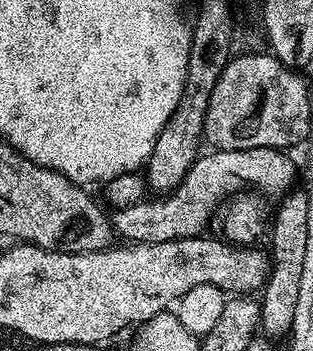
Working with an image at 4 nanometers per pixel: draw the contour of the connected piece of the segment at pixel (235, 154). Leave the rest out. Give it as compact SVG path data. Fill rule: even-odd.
M219 148L217 152L203 152L194 162L193 167L184 175L180 187L176 187L161 199L147 199L117 210L113 214L115 217L112 217L112 225L117 236L119 233L122 237L128 237L127 240L132 243L197 237L205 230L202 228L209 223L210 216L214 212L215 214L219 212L223 204L222 197L229 198L235 192L234 185L240 184L241 181L247 181L250 184L247 186L257 187L259 190L267 189L270 193L278 193L281 189L286 191L291 188L290 180L294 177L294 165L281 149ZM254 185L259 185L259 187ZM218 204L220 204L219 209Z

